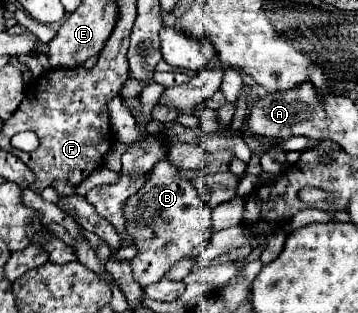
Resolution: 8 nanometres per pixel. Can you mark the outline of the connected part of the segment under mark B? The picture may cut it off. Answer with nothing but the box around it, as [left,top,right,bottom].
[123,159,211,287]

